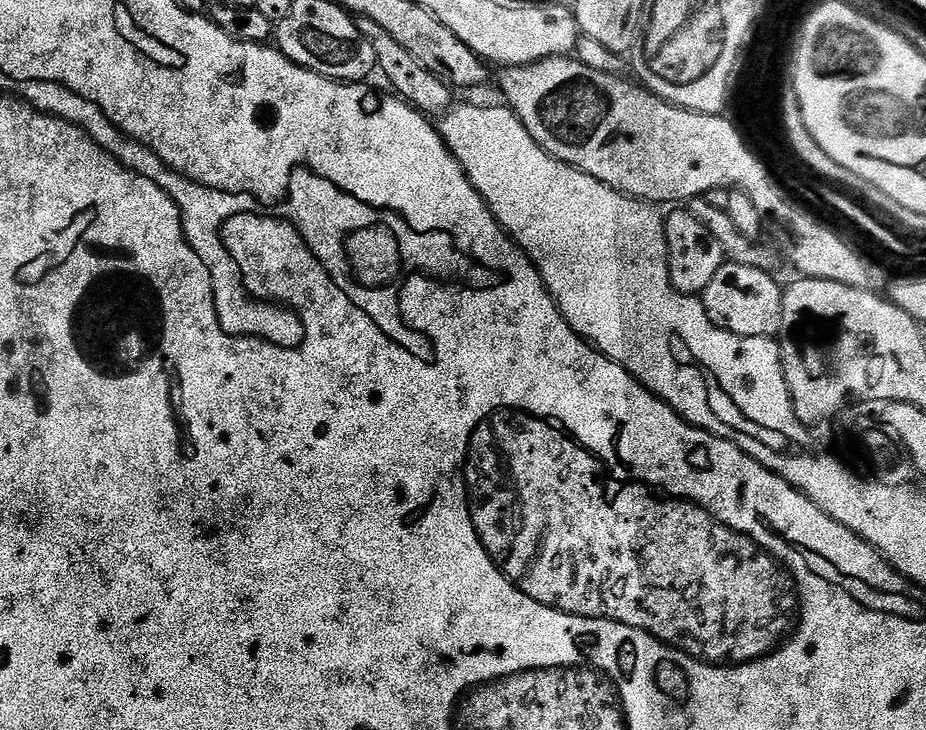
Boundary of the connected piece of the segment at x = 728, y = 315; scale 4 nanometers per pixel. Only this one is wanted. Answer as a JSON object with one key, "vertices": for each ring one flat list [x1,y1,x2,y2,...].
{"vertices":[[726,262,714,274,714,282,702,293,704,309,720,328,739,336,779,337,782,326,784,294,782,284,772,277,771,271]]}

